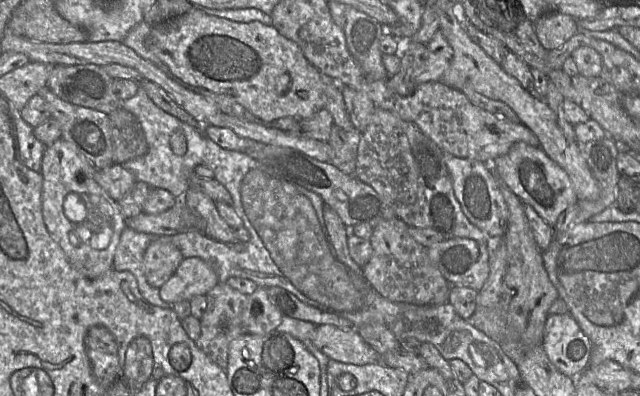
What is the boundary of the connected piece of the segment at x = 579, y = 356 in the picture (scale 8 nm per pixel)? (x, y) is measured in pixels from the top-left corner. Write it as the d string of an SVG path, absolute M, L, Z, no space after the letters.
M570 313L547 317L542 346L550 361L566 376L576 378L589 366L592 344Z

